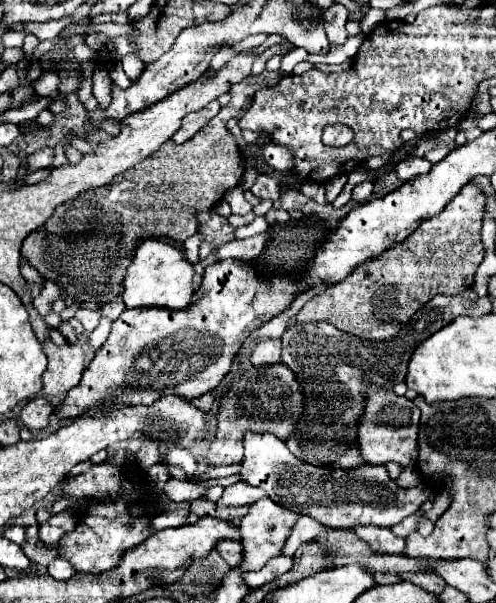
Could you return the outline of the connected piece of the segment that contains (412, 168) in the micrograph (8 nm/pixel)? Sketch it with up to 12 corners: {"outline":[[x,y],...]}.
{"outline":[[407,157],[395,167],[401,181],[429,173],[431,163],[423,157]]}

